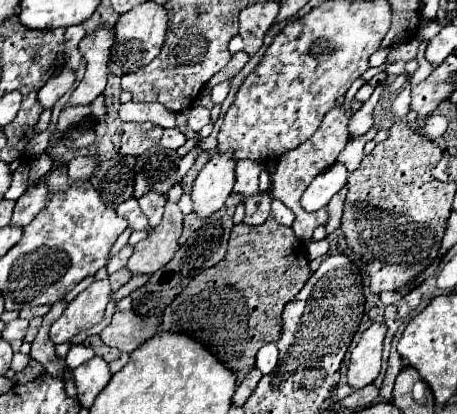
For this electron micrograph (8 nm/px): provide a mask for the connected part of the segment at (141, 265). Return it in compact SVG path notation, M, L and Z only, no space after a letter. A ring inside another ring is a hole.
M168 201L162 223L152 229L150 237L134 247L132 257L128 259L128 271L136 275L152 275L162 269L174 253L178 251L178 237L182 233L182 211L176 203Z

